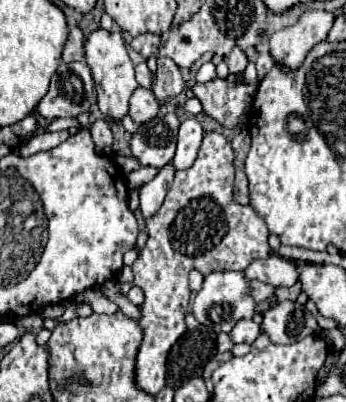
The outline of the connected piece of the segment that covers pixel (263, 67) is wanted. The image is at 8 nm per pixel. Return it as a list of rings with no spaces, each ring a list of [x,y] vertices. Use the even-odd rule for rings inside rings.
[[[261,50],[259,52],[259,56],[257,56],[257,62],[255,62],[255,66],[257,66],[257,74],[259,74],[259,80],[271,70],[271,66],[273,66],[273,58],[271,58],[271,54],[269,54],[269,50]]]

